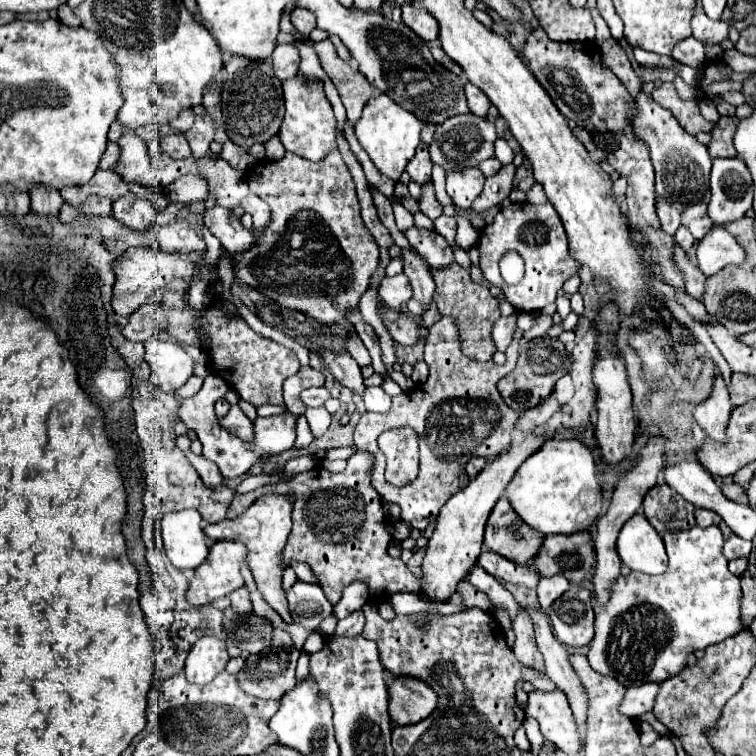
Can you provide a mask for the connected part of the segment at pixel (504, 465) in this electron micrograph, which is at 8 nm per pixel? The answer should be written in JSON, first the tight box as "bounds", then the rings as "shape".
{"bounds":[419,435,545,603],"shape":[[[527,435],[523,443],[511,445],[505,455],[491,461],[463,491],[455,493],[441,509],[437,517],[435,531],[427,543],[427,553],[421,563],[421,591],[419,597],[427,599],[431,603],[445,603],[449,597],[457,591],[457,585],[469,575],[469,571],[477,565],[481,545],[483,545],[483,529],[487,523],[487,517],[495,505],[495,501],[503,495],[507,483],[513,479],[519,465],[539,449],[539,445],[545,441],[545,435]]]}

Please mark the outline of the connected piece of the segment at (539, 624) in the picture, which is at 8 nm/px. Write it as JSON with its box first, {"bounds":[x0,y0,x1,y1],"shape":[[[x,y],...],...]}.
{"bounds":[523,607,587,737],"shape":[[[523,607],[523,609],[527,611],[527,615],[533,621],[535,639],[545,657],[547,677],[557,685],[557,689],[561,689],[567,695],[575,721],[579,725],[579,735],[583,737],[587,733],[587,727],[585,727],[587,695],[583,695],[583,687],[579,687],[579,679],[575,679],[575,671],[571,669],[571,663],[567,659],[567,649],[553,637],[551,625],[549,625],[549,615],[545,611],[529,609],[529,607]]]}

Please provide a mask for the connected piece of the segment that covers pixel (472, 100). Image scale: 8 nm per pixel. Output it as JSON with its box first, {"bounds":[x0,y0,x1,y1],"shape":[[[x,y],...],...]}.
{"bounds":[465,83,491,117],"shape":[[[465,83],[465,91],[467,91],[467,103],[469,103],[469,109],[473,115],[479,115],[479,117],[485,117],[489,107],[491,107],[491,101],[489,97],[479,89],[475,87],[473,83]]]}

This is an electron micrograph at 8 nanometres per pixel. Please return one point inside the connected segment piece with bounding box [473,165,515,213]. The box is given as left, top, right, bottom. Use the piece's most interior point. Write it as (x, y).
(498, 187)

